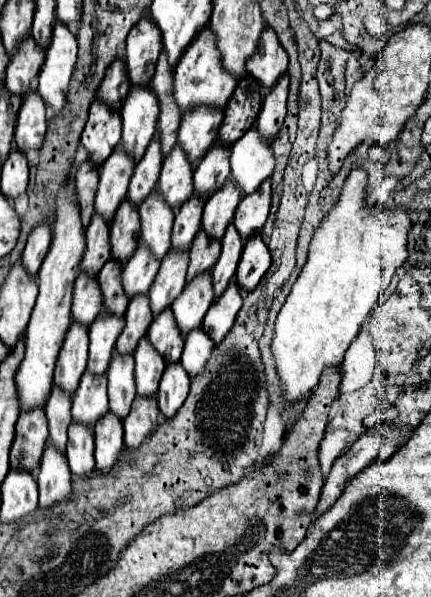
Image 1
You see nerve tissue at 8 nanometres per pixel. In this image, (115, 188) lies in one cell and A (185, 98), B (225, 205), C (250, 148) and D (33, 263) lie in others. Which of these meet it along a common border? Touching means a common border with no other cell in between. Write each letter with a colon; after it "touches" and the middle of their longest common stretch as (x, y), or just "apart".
A: apart
B: apart
C: apart
D: apart

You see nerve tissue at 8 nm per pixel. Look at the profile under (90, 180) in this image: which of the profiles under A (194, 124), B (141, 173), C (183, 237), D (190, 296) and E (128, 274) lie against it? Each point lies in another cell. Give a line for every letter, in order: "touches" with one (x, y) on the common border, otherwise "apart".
A: apart
B: apart
C: apart
D: apart
E: apart

